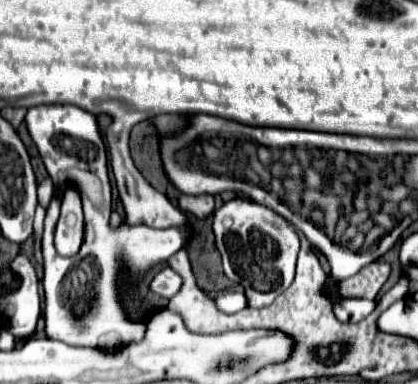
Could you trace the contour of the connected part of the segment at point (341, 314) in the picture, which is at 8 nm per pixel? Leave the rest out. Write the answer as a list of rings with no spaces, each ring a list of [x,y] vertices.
[[[341,298],[333,301],[333,312],[342,322],[358,323],[375,310],[375,300]]]

